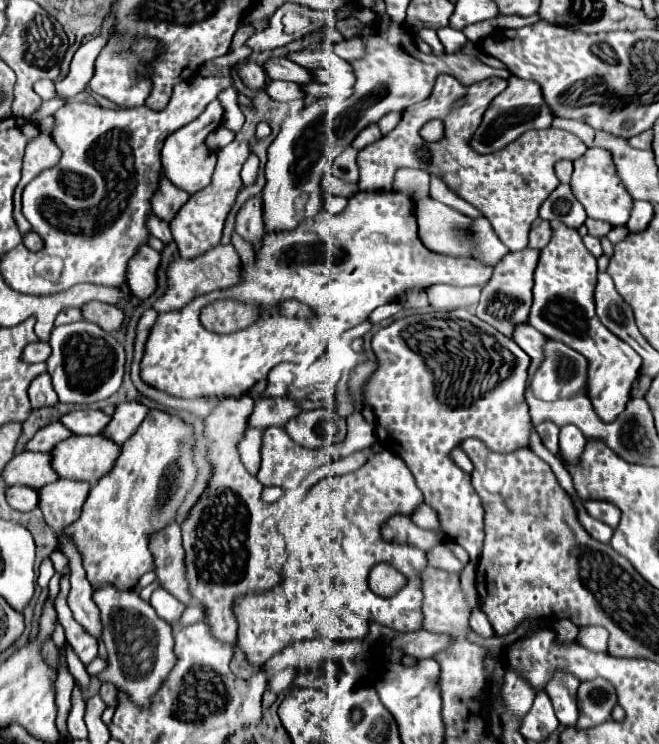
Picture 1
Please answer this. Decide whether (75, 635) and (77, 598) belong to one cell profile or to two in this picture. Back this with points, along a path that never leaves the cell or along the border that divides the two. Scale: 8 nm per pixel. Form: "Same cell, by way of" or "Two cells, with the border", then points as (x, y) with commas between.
Two cells, with the border (69, 576), (68, 607), (72, 610), (74, 619), (93, 638), (98, 640)

